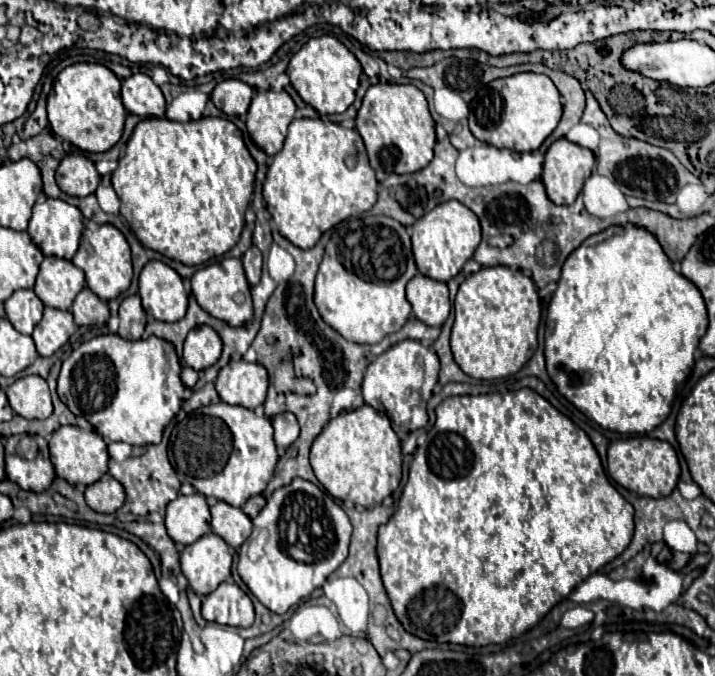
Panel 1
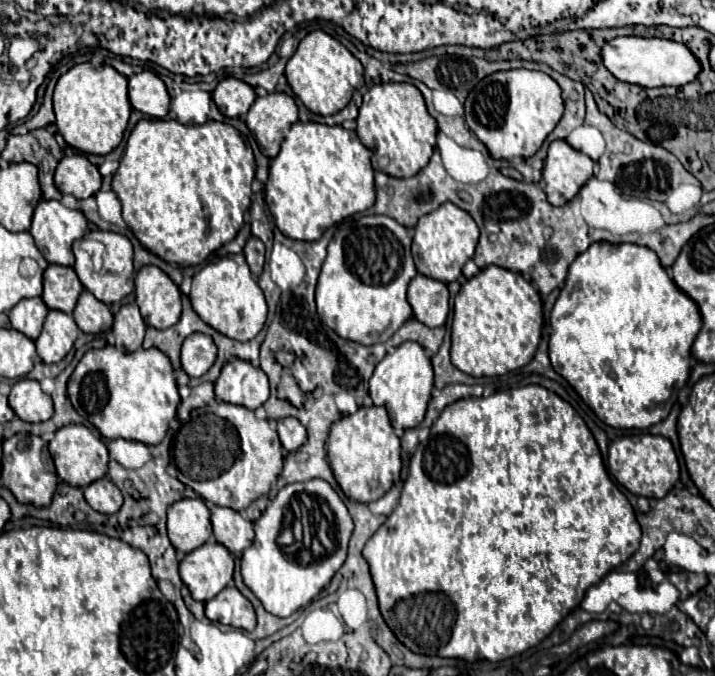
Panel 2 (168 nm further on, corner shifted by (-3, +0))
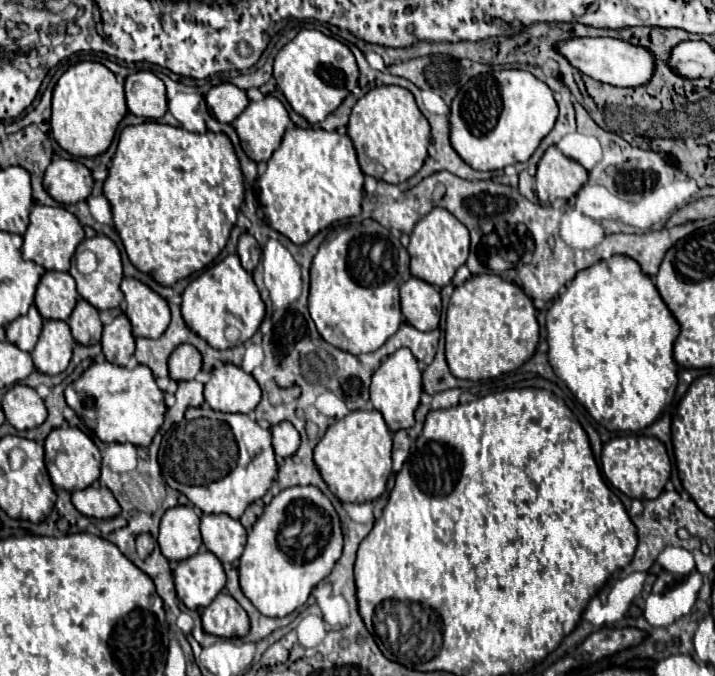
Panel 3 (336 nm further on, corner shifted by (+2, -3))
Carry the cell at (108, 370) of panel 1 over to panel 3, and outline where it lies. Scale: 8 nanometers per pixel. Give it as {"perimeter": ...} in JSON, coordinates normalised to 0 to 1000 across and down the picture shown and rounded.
{"perimeter":[[[148,533],[129,538],[92,574],[92,595],[143,654],[182,654],[187,660],[210,660],[232,609],[229,580],[218,571],[210,544],[190,538],[182,547]]]}

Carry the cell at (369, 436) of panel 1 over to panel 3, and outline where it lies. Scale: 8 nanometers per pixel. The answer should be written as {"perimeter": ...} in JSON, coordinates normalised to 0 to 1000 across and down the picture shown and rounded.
{"perimeter":[[[495,607],[487,615],[481,615],[478,621],[470,621],[464,630],[459,630],[453,645],[439,660],[439,689],[445,692],[459,725],[476,743],[517,743],[517,740],[526,740],[540,725],[543,704],[548,701],[545,672],[548,672],[548,639],[543,636],[534,612],[526,607],[520,607],[520,609]]]}

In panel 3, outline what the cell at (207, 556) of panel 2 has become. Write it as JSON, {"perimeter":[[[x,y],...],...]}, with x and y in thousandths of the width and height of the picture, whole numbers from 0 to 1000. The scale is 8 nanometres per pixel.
{"perimeter":[[[291,814],[249,831],[243,843],[246,879],[266,902],[288,899],[316,864],[310,831]]]}

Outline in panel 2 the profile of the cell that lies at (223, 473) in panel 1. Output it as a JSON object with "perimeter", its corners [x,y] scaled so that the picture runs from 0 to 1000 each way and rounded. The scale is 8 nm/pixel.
{"perimeter":[[[298,593],[267,611],[267,620],[250,635],[245,646],[242,670],[245,670],[245,685],[250,691],[250,709],[256,717],[264,717],[287,741],[331,756],[345,753],[351,741],[362,738],[365,732],[373,732],[396,691],[393,655],[387,641],[373,626],[373,620],[359,620],[351,605],[312,593]]]}

